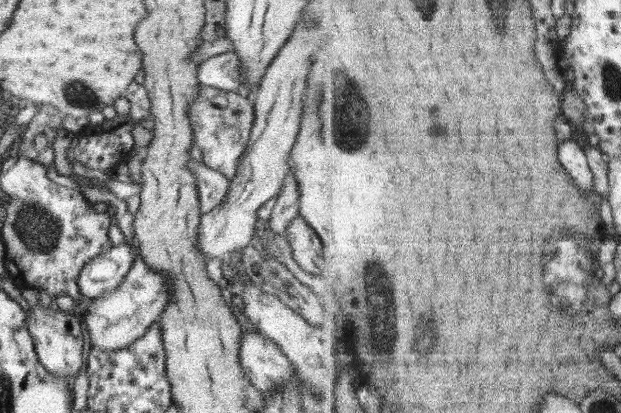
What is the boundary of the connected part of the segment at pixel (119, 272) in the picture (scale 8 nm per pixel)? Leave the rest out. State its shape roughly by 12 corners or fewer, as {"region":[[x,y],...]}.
{"region":[[126,237],[82,269],[78,289],[93,300],[114,291],[134,262]]}

